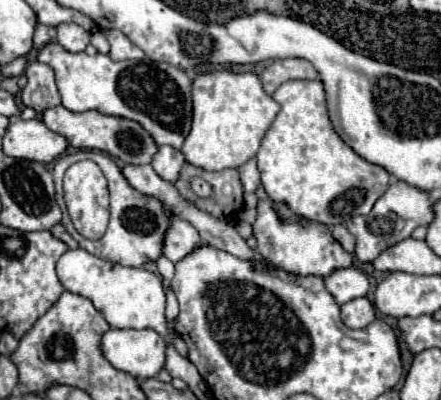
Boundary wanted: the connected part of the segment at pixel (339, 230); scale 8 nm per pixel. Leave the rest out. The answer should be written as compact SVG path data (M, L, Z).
M338 224L338 226L332 226L332 236L342 244L342 248L346 250L346 252L354 252L354 236L342 226L342 224Z

